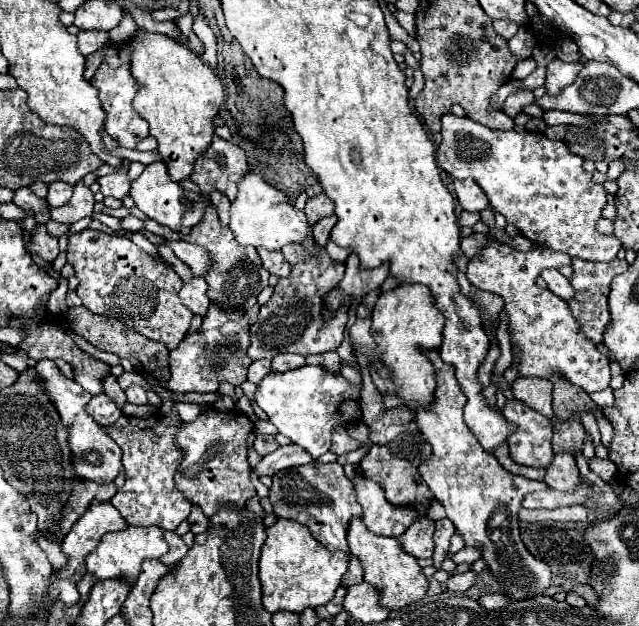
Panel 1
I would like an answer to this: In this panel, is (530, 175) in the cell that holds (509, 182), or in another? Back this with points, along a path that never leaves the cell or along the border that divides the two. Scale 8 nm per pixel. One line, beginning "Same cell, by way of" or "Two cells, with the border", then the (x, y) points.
Same cell, by way of (520, 177)

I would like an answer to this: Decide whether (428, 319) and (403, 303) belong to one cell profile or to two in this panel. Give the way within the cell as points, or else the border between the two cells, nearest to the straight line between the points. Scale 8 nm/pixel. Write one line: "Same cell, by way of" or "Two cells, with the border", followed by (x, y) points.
Same cell, by way of (414, 312)

